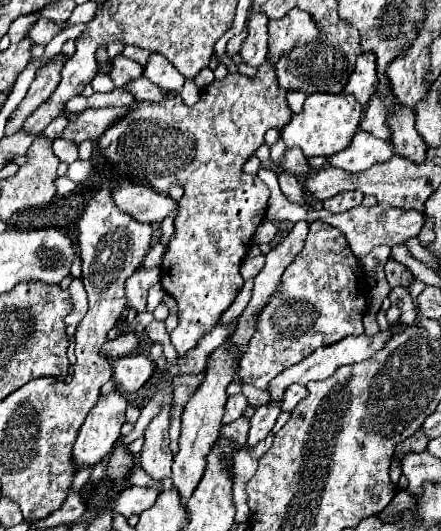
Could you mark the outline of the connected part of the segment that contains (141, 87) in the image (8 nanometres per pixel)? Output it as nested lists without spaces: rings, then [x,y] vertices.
[[[137,78],[135,82],[127,82],[127,86],[123,86],[123,90],[131,92],[135,96],[135,100],[151,100],[151,102],[159,102],[165,94],[159,86],[147,82],[147,78]]]

